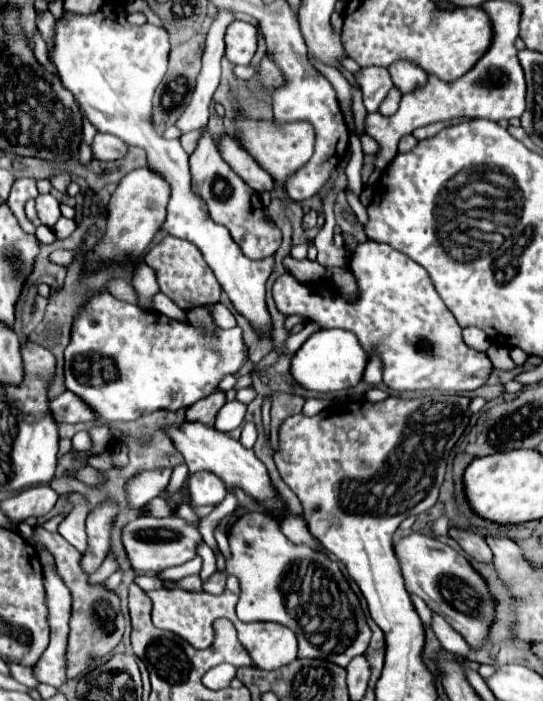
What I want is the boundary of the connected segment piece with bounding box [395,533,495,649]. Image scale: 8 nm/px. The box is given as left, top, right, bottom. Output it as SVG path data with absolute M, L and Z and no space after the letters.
M411 533L395 545L395 555L401 563L405 587L409 593L419 595L431 611L439 611L459 631L471 649L483 649L489 641L489 629L495 617L495 599L489 593L487 581L471 567L471 563L449 545L435 537Z

